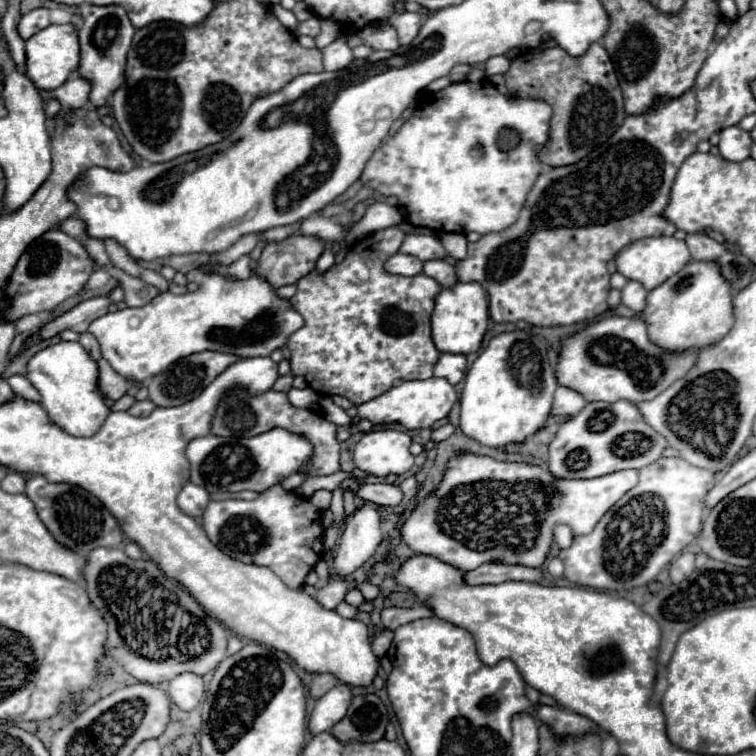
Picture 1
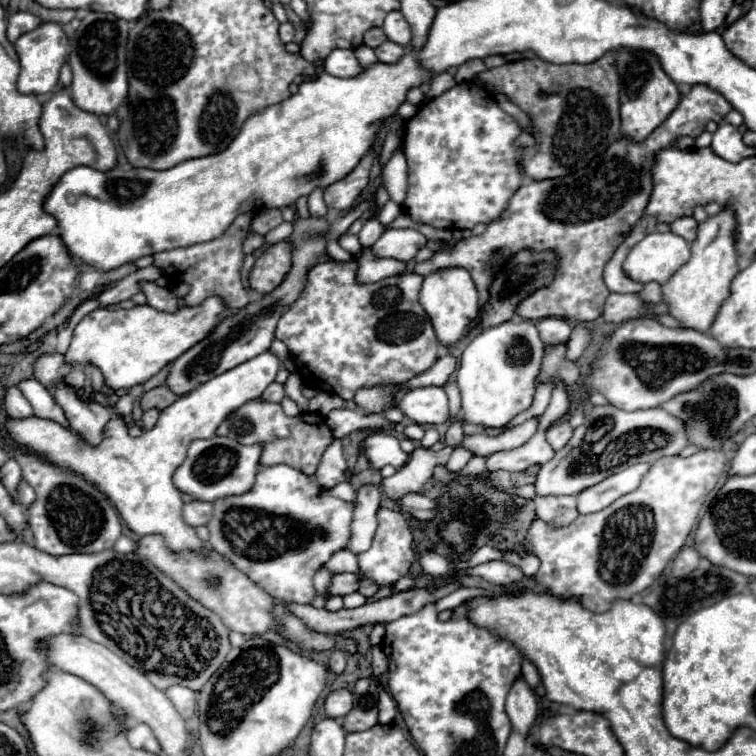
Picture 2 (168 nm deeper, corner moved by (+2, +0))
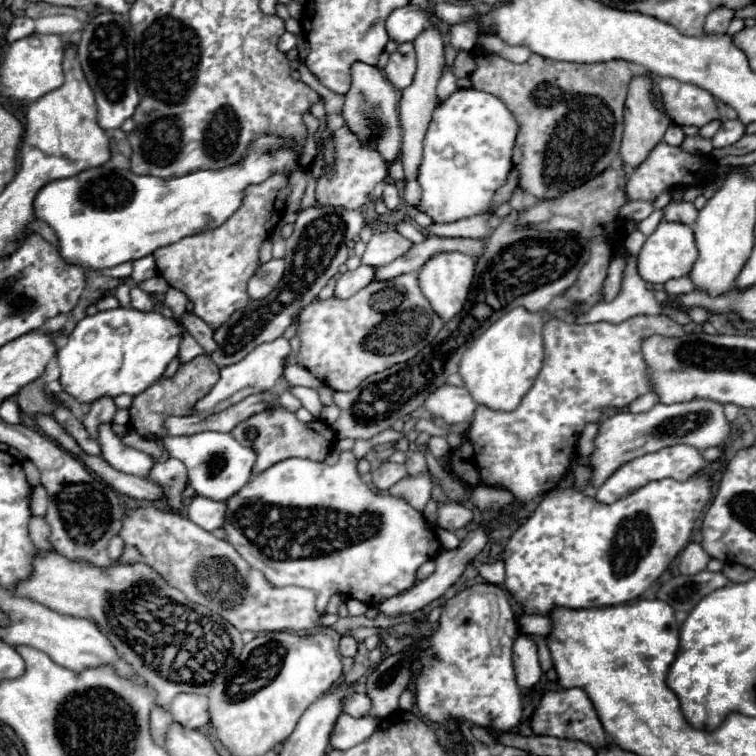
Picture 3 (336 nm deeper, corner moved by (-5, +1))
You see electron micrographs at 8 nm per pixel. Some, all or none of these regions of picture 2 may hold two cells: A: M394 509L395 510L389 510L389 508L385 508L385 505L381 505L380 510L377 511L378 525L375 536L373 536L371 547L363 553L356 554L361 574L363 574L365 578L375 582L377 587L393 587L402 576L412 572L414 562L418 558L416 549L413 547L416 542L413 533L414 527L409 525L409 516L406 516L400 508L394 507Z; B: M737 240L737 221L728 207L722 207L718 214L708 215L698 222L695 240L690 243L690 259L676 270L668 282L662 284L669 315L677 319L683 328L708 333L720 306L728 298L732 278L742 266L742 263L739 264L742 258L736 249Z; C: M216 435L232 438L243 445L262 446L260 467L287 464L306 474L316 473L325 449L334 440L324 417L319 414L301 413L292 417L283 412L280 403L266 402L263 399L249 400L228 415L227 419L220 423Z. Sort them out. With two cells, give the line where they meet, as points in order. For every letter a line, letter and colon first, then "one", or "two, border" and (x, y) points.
A: one
B: one
C: one

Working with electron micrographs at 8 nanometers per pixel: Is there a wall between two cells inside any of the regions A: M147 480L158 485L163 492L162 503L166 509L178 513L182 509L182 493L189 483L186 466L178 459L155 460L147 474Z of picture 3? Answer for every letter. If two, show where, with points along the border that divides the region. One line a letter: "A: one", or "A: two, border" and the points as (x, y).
A: one

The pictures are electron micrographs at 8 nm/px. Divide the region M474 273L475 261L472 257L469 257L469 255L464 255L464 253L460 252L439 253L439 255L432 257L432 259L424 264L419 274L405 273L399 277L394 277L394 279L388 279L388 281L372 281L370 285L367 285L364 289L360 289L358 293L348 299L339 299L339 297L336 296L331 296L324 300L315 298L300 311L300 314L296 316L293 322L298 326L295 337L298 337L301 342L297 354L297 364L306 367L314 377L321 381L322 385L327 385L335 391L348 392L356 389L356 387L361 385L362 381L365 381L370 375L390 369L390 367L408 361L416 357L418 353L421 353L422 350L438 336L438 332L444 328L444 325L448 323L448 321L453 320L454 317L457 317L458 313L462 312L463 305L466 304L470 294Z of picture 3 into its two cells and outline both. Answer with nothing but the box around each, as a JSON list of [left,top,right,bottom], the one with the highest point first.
[[417,252,475,323],[293,273,445,392]]

